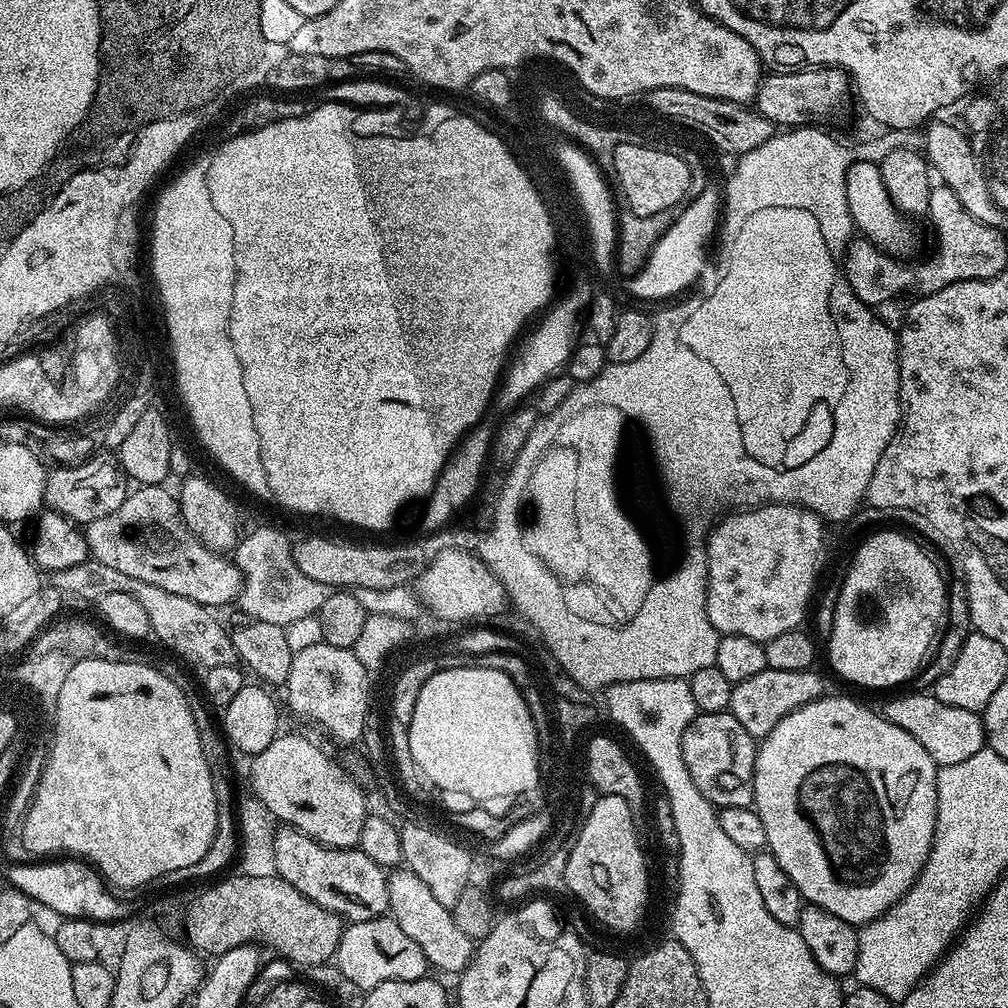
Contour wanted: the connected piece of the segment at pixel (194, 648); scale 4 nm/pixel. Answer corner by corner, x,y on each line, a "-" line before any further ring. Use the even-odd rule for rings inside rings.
118,570
112,572
112,576
108,576
108,572
100,576
100,588
108,588
108,584
130,594
130,598
135,598
141,603
142,608
146,610
146,616
150,618
151,635
157,636
174,655
181,656
185,665
197,664
200,670
207,670
219,664
230,666
237,663
231,631
221,621
220,625
205,605
185,596
170,594
170,590
162,590
162,586
130,578
130,574
121,574

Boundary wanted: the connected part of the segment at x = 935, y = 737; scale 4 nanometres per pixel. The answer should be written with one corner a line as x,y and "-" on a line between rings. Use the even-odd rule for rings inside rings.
912,690
909,693
909,696
896,696
893,700
886,701
882,714
890,722
894,722
894,726
902,726
902,730
906,730
910,738
915,738
937,766
955,766
986,747
981,713
962,710
962,706
946,706
924,690

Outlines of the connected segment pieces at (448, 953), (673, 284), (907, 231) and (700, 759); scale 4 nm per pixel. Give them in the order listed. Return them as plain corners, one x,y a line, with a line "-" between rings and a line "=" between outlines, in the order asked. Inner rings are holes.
397,866
387,873
388,877
388,912
390,919
408,935
418,946
422,946
422,954
426,954
429,965
433,969
441,968
444,972
459,974
472,961
474,942
458,926
452,917
451,908
442,906
433,892
407,866
=
708,184
698,197
691,199
684,207
681,214
675,217
671,227
666,234
655,244
651,251
650,258
644,263
642,270
636,273
628,281
628,288
632,295
646,300
658,300
660,298
671,299
672,295
686,289
700,274
706,260
706,248
718,230
720,222
720,207
722,204
722,194
=
858,160
848,166
846,174
846,202
850,206
850,214
852,215
852,223
855,231
861,237
872,241
882,251
888,253
889,256
895,258
912,258
917,255
916,252
916,232
912,229
913,221
904,213
900,212
894,206
894,202
890,198
890,194
886,190
886,182
882,182
882,174
880,173
880,165
874,161
=
727,710
697,714
682,734
682,758
686,762
686,770
690,770
694,786
698,786
698,790
717,809
753,807
752,774
757,747
757,741
742,730
742,722

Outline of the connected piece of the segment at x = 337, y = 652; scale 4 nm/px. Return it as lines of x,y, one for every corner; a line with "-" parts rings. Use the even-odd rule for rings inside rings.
323,642
306,646
306,650
295,653
290,662
290,678
286,685
288,708
304,720
321,724
334,739
344,744
359,741
364,736
370,709
368,676
369,669
362,666
353,649

